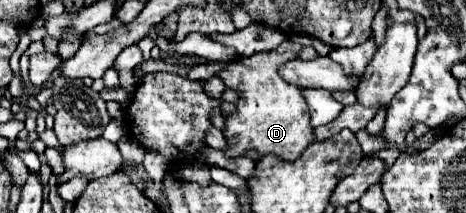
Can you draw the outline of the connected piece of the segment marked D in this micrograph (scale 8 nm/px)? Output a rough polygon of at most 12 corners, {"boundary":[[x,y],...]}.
{"boundary":[[302,44],[218,72],[240,92],[226,156],[282,160],[316,142],[302,88],[278,72]]}

